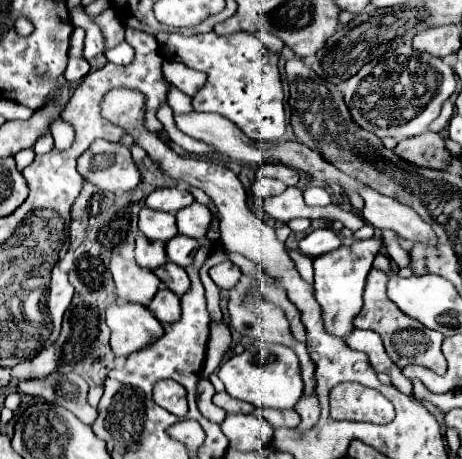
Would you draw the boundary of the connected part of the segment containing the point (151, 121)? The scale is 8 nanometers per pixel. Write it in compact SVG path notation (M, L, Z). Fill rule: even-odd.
M126 27L126 43L130 43L136 51L136 57L130 65L112 65L112 63L106 63L102 69L98 71L92 71L88 73L76 87L76 91L72 93L66 109L64 109L64 121L72 123L74 129L76 129L76 139L74 139L74 145L60 153L56 149L52 149L50 153L46 155L36 155L34 161L28 165L28 167L44 167L44 171L40 173L46 173L44 179L50 179L52 181L52 203L66 203L68 205L72 203L72 199L76 197L76 191L82 187L82 177L76 177L76 179L64 179L68 183L64 183L64 187L58 187L56 179L56 173L68 173L72 177L72 173L76 173L76 159L92 145L92 141L96 139L106 139L106 141L120 141L124 137L124 129L110 123L108 119L104 119L100 113L100 103L102 103L102 97L110 91L110 89L134 89L134 91L140 91L144 97L146 97L146 115L144 115L144 127L148 131L158 131L162 129L162 123L158 121L156 117L156 111L160 107L160 103L166 101L166 93L168 93L168 83L164 81L162 77L162 55L158 55L158 43L152 35L144 33L144 31L138 31L138 29L132 29L132 27ZM80 185L80 187L78 187ZM58 189L64 191L62 197L58 197Z

